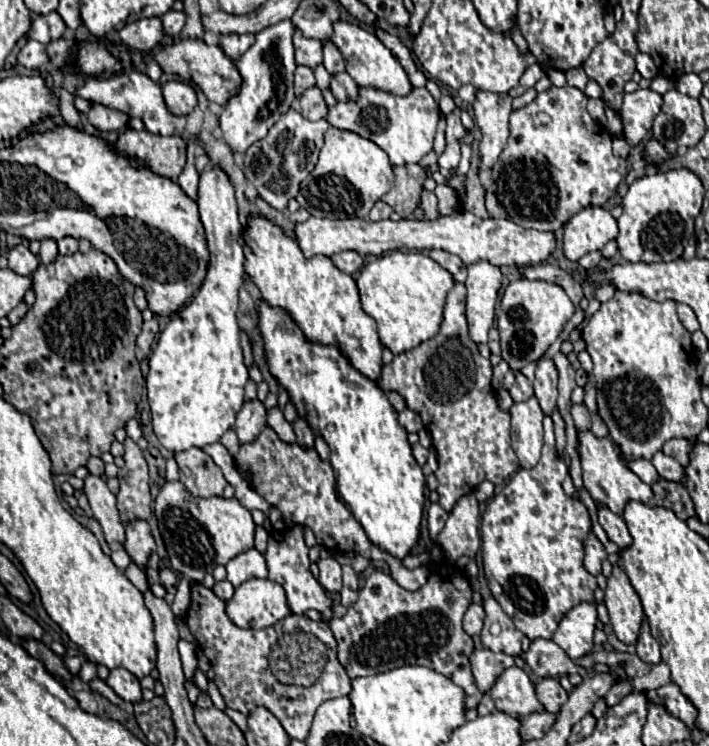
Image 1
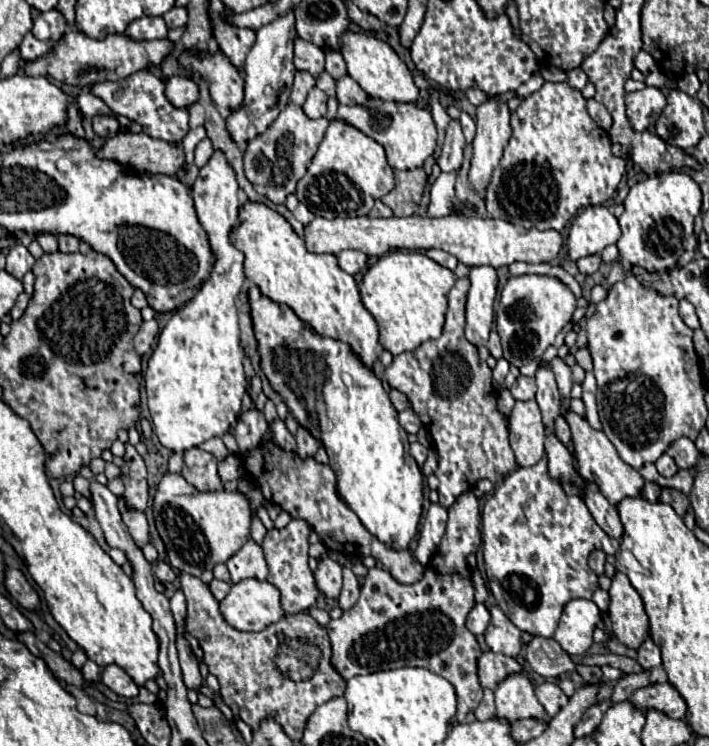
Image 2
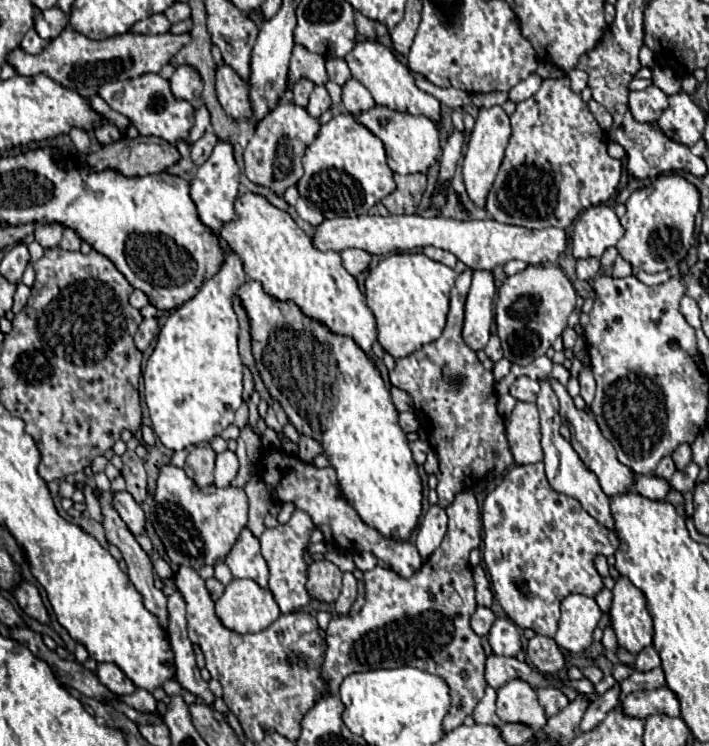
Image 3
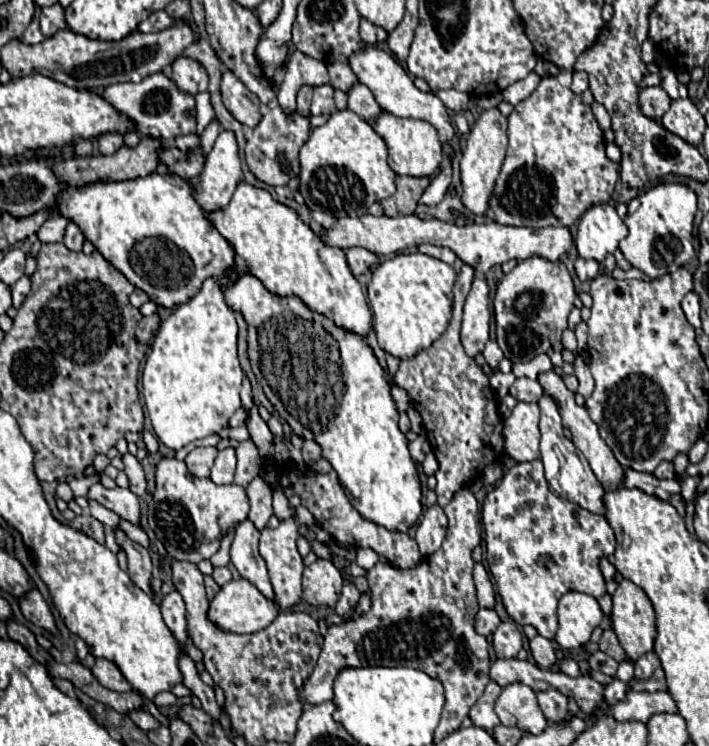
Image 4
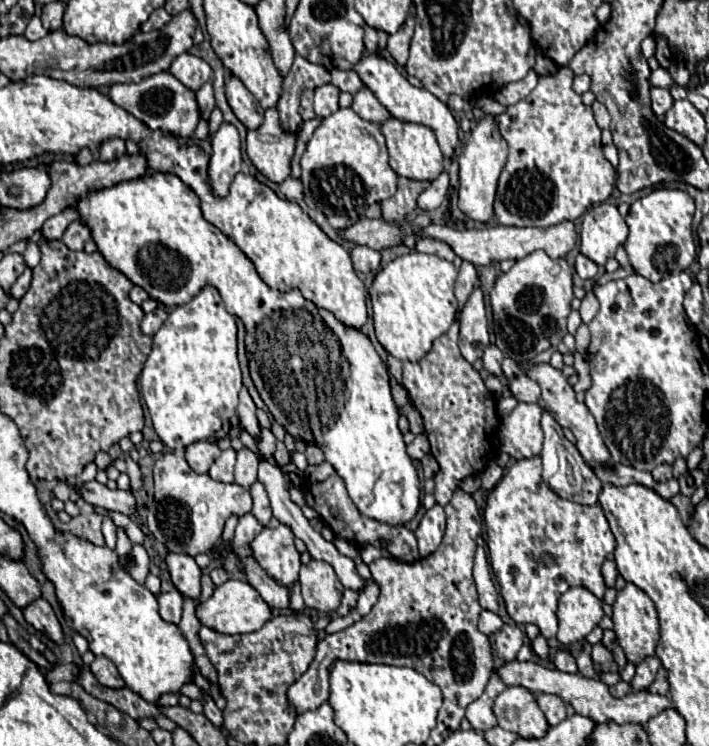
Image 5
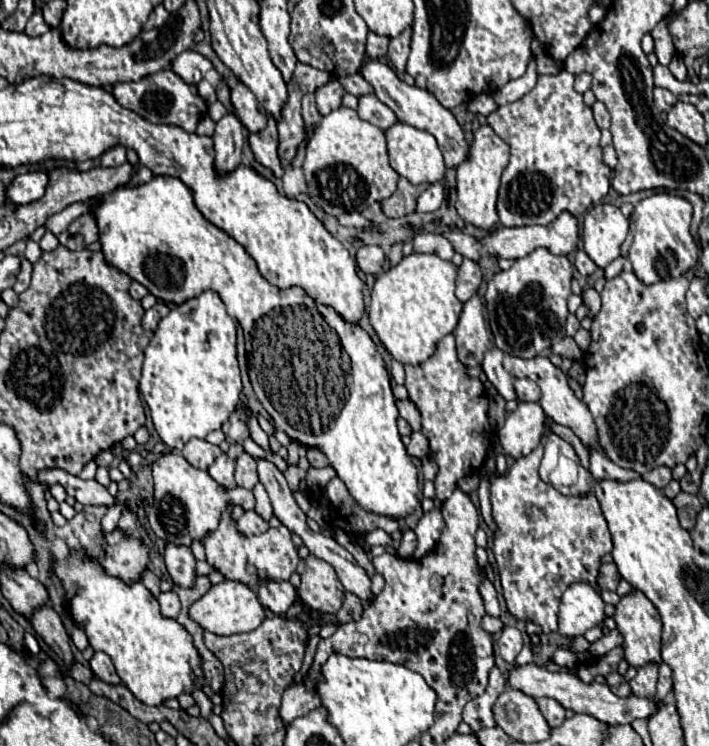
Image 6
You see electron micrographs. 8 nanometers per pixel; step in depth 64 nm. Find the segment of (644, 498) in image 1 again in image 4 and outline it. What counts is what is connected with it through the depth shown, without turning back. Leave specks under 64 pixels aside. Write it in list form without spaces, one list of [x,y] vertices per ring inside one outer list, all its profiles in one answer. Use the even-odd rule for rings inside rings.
[[[552,370],[546,372],[546,374],[540,374],[538,376],[538,382],[542,384],[542,388],[554,396],[556,404],[558,404],[558,410],[560,410],[560,416],[562,416],[562,426],[568,428],[572,432],[572,442],[574,446],[584,454],[584,458],[588,460],[590,468],[594,470],[596,478],[600,480],[600,484],[606,488],[606,490],[618,490],[624,482],[624,468],[618,464],[618,460],[614,460],[614,454],[610,452],[610,446],[600,438],[600,432],[598,432],[598,426],[590,420],[586,408],[580,408],[576,402],[574,402],[574,394],[564,386],[562,378],[558,374],[554,374]]]

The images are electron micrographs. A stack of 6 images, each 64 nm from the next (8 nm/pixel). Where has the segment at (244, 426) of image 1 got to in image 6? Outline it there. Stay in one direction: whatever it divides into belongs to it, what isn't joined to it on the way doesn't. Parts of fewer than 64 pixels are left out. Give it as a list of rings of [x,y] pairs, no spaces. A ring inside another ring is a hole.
[[[240,454],[236,460],[236,484],[242,488],[252,490],[254,484],[258,482],[256,474],[256,460],[250,454]]]

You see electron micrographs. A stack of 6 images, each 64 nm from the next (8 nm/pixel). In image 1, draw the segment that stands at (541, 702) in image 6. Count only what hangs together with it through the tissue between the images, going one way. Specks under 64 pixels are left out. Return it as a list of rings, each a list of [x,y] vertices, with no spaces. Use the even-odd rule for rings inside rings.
[[[542,678],[536,684],[536,696],[548,712],[558,712],[568,700],[568,692],[560,686],[556,678]]]

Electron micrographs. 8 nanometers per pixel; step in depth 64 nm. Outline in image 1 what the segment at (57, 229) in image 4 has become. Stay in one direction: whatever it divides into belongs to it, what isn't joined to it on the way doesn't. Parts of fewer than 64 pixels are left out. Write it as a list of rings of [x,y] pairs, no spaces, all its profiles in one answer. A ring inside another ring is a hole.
[[[42,240],[40,246],[40,264],[52,264],[58,258],[58,248],[54,240]]]

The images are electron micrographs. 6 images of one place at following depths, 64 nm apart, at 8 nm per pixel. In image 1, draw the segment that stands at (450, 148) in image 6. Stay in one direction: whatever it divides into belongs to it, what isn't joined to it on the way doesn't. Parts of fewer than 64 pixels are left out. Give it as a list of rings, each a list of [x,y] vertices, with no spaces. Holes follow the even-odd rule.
[[[338,20],[338,22],[334,22],[334,32],[332,32],[330,40],[342,52],[342,56],[346,60],[346,72],[356,80],[358,86],[382,88],[382,90],[388,90],[388,92],[394,92],[394,94],[400,94],[400,96],[404,96],[404,94],[408,94],[412,90],[412,84],[410,84],[404,68],[390,54],[390,50],[376,38],[374,32],[364,30],[358,24]]]

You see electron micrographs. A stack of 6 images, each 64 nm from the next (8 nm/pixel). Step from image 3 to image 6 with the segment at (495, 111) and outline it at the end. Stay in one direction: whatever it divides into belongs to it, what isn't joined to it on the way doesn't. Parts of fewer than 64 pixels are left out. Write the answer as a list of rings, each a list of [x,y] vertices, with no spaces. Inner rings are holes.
[[[484,124],[478,130],[474,130],[474,138],[468,150],[470,156],[456,168],[456,178],[458,178],[456,210],[466,222],[472,222],[474,226],[480,226],[484,230],[490,230],[494,224],[498,224],[496,198],[498,198],[500,174],[508,164],[508,150],[510,150],[508,144],[488,124]]]

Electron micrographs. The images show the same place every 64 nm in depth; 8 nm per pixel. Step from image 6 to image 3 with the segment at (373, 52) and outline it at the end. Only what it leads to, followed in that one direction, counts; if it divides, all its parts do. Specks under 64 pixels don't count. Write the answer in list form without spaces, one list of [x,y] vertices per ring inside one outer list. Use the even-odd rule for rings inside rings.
[[[358,10],[354,12],[354,20],[356,20],[356,28],[364,38],[376,38],[376,30],[374,30],[374,22],[366,16],[362,16]]]

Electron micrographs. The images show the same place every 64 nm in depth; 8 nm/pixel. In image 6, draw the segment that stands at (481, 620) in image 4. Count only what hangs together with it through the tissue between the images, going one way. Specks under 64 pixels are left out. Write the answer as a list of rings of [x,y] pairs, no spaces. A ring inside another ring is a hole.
[[[484,616],[482,618],[482,628],[488,632],[488,634],[496,634],[496,632],[500,632],[502,628],[504,628],[504,624],[502,624],[502,620],[500,618],[494,618],[494,616]]]

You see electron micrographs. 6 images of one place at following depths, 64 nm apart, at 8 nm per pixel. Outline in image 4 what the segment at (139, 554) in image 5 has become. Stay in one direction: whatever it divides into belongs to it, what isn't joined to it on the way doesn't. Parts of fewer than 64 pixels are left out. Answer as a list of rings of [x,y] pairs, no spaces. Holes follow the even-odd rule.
[[[114,528],[114,536],[116,536],[116,542],[118,546],[126,552],[128,556],[128,576],[130,580],[140,588],[144,590],[158,606],[162,604],[162,596],[158,592],[152,590],[150,586],[150,580],[152,580],[152,560],[150,560],[150,554],[146,548],[142,548],[140,544],[132,542],[120,528]]]

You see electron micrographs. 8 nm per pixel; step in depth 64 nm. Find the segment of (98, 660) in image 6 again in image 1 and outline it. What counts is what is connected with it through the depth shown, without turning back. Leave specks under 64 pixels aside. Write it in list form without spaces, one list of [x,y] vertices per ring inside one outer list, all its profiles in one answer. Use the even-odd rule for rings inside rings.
[[[114,668],[110,670],[110,676],[106,678],[106,684],[126,702],[130,704],[138,704],[142,702],[142,688],[140,682],[134,674],[130,674],[124,668]]]

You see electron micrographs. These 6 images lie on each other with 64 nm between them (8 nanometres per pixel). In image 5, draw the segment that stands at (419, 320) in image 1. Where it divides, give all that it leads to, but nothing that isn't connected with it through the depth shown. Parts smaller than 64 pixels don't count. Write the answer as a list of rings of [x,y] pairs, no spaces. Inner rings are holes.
[[[420,252],[398,256],[376,274],[368,294],[376,338],[388,354],[402,362],[420,360],[432,348],[432,342],[450,328],[456,318],[456,274],[452,262]]]

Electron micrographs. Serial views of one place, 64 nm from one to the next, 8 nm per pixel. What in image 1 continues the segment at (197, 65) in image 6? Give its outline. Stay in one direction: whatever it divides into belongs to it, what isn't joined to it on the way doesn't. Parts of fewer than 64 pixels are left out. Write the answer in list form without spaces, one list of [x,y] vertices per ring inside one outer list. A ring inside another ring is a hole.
[[[170,80],[162,86],[162,92],[168,110],[176,116],[188,116],[196,108],[196,92],[190,84],[184,84],[180,80],[178,82]]]

